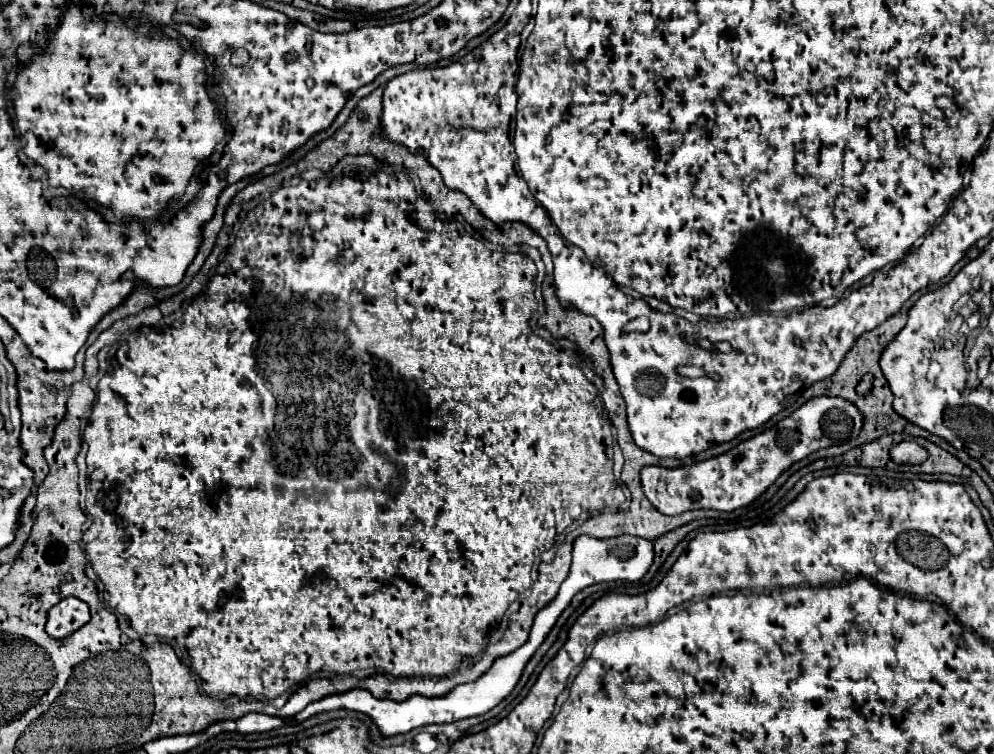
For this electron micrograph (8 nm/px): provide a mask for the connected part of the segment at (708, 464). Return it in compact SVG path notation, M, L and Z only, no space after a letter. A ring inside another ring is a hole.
M812 397L808 399L800 409L796 409L790 417L782 419L776 429L768 429L764 433L754 435L752 439L746 439L744 443L740 443L738 447L730 449L728 453L722 453L718 457L700 461L696 465L688 465L688 467L678 467L678 469L666 469L666 467L644 467L642 469L642 489L644 495L648 497L648 501L664 515L680 515L684 511L690 509L716 509L716 511L734 511L738 507L746 507L748 503L752 503L760 493L764 493L776 479L778 475L788 469L792 463L804 459L806 455L824 449L824 447L832 447L832 445L842 445L846 441L852 441L858 437L858 433L862 431L864 425L864 415L862 411L850 403L848 399L840 399L840 397Z

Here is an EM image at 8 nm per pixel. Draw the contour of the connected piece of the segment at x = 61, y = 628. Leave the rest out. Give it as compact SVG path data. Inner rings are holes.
M66 597L48 611L46 633L54 639L64 639L90 621L88 605L76 597Z

